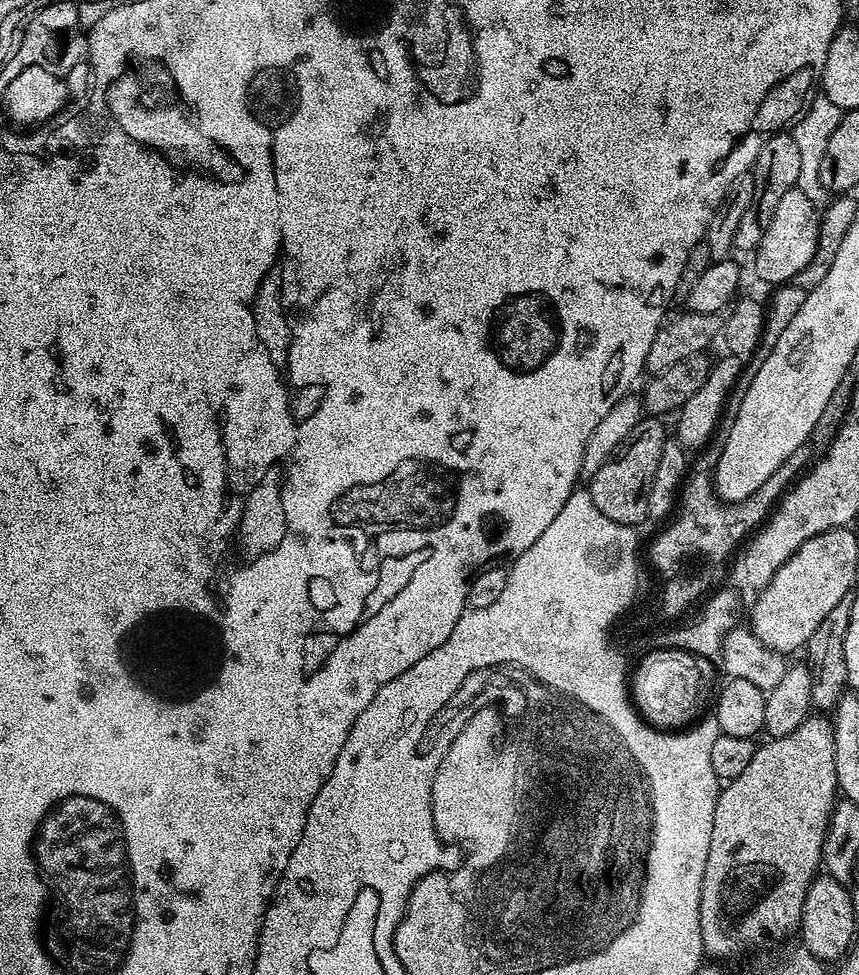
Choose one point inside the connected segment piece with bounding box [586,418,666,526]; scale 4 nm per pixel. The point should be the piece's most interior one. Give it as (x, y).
(620, 489)

